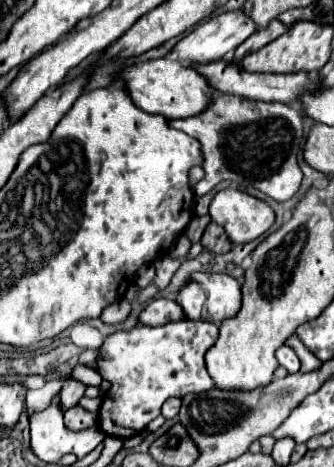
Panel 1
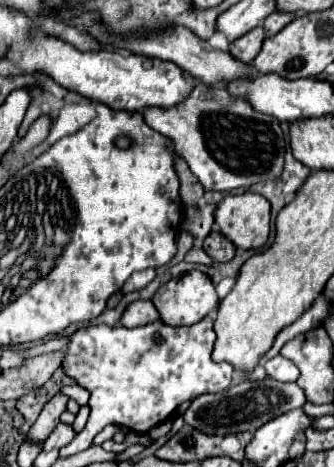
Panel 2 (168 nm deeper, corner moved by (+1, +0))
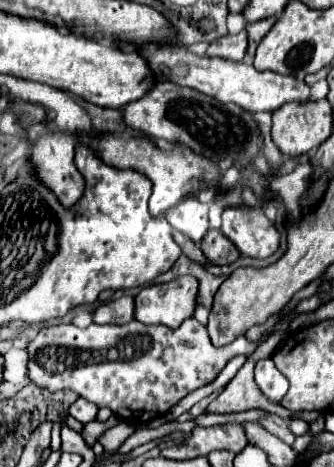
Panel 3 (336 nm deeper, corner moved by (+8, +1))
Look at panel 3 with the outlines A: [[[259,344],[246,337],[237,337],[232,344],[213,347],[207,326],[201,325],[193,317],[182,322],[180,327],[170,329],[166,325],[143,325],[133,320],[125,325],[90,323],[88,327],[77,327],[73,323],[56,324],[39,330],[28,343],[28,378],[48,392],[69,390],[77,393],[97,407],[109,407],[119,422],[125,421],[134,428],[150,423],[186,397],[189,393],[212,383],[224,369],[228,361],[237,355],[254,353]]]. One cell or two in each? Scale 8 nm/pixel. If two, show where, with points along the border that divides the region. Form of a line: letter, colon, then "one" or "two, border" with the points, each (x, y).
A: one

